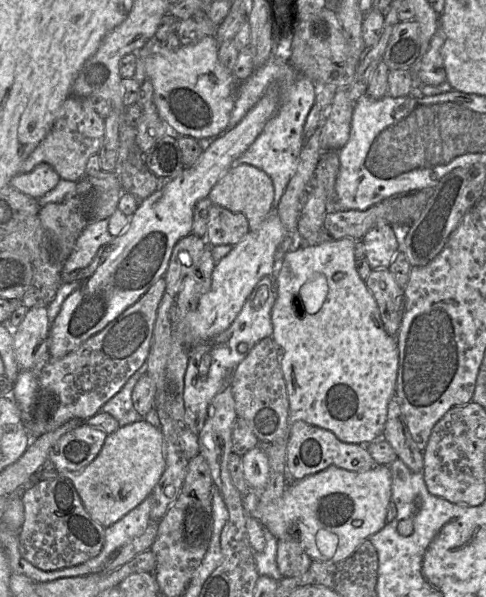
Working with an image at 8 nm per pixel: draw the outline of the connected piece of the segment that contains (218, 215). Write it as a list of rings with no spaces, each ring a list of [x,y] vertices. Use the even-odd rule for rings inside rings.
[[[212,204],[209,208],[205,240],[209,246],[238,244],[249,232],[246,216],[222,206]]]

